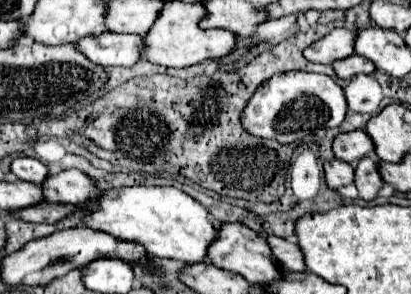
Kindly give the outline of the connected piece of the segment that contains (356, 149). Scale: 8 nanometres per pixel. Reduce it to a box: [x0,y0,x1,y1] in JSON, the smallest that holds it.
[334,131,374,163]

